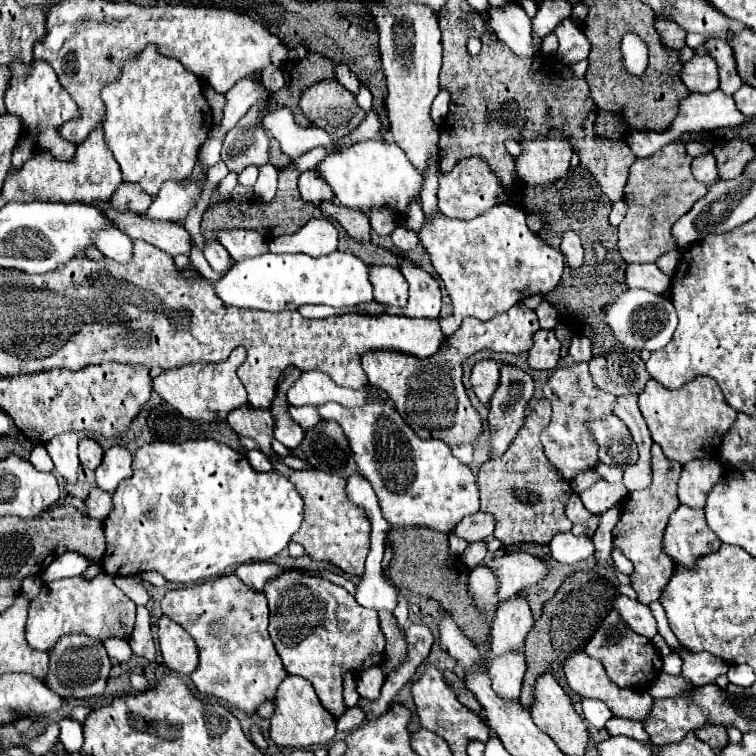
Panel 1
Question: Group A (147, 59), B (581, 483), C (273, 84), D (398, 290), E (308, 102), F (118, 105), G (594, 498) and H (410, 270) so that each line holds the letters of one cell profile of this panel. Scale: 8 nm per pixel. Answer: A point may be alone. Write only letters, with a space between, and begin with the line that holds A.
A F
B
C
D
E
G
H

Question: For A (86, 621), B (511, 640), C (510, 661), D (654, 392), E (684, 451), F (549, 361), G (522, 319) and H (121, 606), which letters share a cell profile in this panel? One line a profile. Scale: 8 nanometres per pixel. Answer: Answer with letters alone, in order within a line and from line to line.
A H
B
C
D E
F
G

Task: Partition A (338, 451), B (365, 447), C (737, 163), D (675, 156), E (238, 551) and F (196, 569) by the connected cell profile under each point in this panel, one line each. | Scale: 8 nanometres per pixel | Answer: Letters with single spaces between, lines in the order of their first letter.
A
B
C
D
E F

